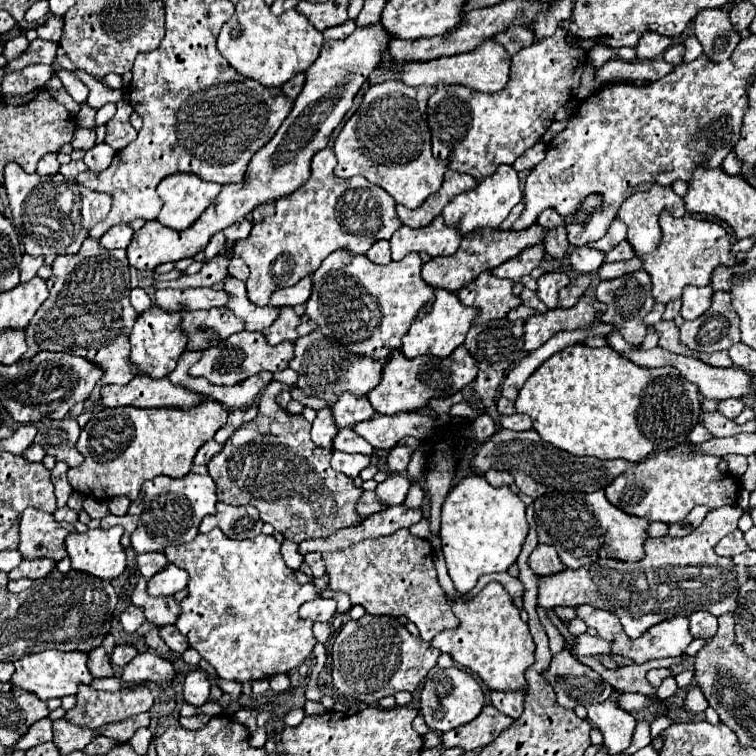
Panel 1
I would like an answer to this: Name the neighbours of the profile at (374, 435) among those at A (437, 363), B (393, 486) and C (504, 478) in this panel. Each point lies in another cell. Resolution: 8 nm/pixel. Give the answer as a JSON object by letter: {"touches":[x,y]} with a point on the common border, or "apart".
{"A":{"touches":[395,412]},"B":"apart","C":"apart"}

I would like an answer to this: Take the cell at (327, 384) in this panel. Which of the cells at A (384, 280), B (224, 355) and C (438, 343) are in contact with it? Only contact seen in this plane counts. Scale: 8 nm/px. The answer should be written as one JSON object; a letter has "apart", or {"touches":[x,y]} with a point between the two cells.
{"A":{"touches":[345,348]},"B":{"touches":[293,354]},"C":"apart"}

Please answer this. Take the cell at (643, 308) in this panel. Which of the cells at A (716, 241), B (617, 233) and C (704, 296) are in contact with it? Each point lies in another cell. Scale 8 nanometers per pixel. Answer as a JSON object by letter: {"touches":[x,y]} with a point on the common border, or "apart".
{"A":{"touches":[651,283]},"B":"apart","C":"apart"}

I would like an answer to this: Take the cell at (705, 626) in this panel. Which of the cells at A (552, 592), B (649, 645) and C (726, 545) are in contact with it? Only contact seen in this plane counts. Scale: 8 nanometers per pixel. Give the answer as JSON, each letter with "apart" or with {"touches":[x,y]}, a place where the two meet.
{"A":{"touches":[703,610]},"B":{"touches":[689,627]},"C":"apart"}

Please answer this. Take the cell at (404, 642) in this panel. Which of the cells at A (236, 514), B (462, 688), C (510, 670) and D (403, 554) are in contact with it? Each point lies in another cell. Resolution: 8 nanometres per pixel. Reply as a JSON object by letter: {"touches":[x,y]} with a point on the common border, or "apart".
{"A":"apart","B":{"touches":[427,672]},"C":{"touches":[435,647]},"D":{"touches":[381,614]}}

